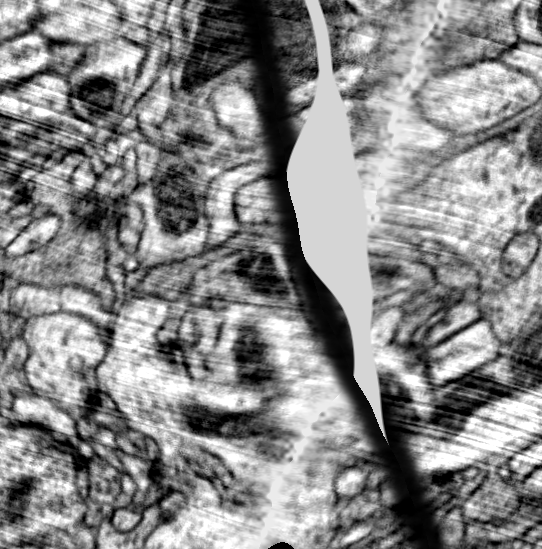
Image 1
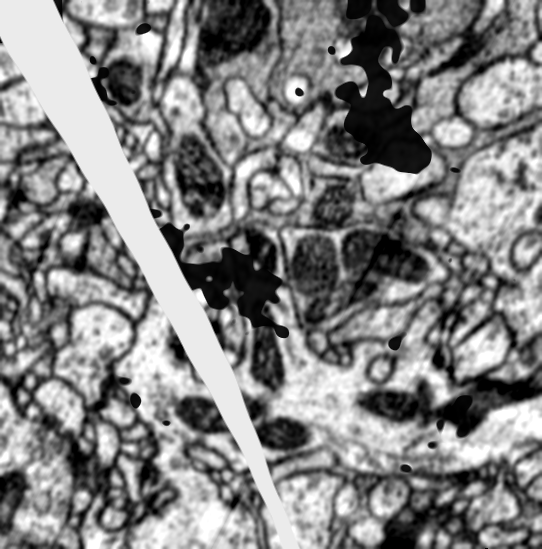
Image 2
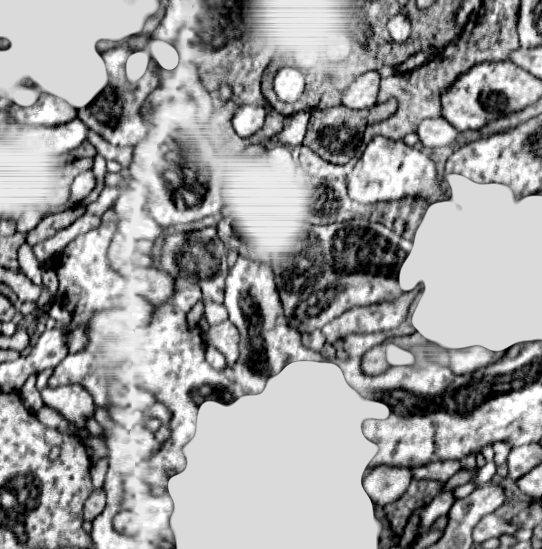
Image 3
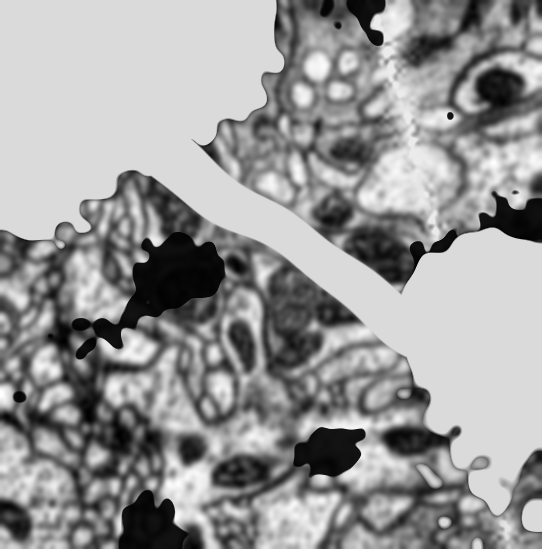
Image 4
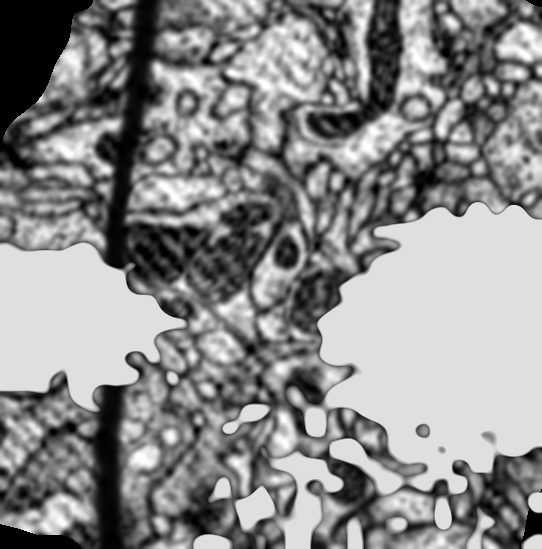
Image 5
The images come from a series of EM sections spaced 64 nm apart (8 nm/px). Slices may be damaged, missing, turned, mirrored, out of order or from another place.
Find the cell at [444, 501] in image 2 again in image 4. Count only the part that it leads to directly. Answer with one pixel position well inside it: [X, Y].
[472, 503]

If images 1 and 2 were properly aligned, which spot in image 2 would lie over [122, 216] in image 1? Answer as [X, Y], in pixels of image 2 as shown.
[152, 199]

